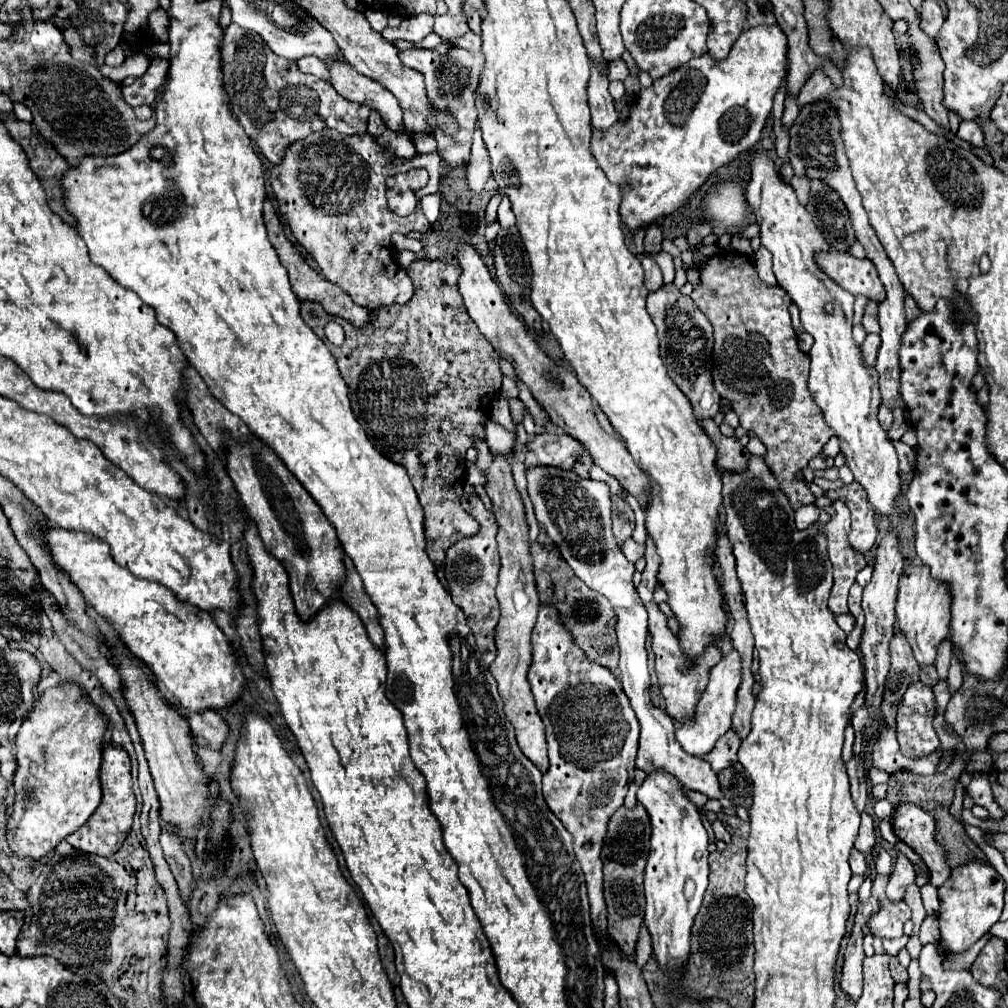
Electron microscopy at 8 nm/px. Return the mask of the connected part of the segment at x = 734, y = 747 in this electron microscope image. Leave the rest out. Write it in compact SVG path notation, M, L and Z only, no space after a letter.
M727 731L727 735L723 735L715 747L711 749L711 753L703 755L703 761L707 761L711 765L711 769L715 773L731 767L733 763L737 763L737 751L739 751L739 745L741 745L741 739L737 737L735 731Z

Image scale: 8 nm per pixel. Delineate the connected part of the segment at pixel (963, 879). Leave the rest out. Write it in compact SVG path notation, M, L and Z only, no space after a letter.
M967 863L953 869L951 877L939 887L939 929L951 953L963 953L979 941L993 923L999 921L1003 911L1003 895L1005 881L991 865Z

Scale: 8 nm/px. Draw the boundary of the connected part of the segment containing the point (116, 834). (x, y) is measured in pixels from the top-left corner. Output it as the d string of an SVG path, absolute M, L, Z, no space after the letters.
M105 745L105 755L101 763L101 789L103 789L103 801L95 809L95 813L89 817L89 821L71 833L67 841L83 853L95 853L101 857L111 857L119 851L125 837L131 831L133 815L135 815L135 795L133 795L133 783L131 783L131 759L129 753L115 745Z

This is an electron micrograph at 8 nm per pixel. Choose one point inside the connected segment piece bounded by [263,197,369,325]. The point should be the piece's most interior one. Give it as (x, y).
(307, 283)

